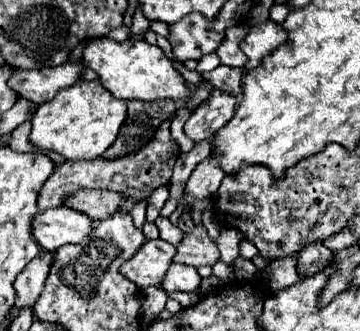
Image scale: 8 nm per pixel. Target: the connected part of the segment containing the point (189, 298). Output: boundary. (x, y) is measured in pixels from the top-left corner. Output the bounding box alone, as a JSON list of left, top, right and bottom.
[169,291,201,308]

